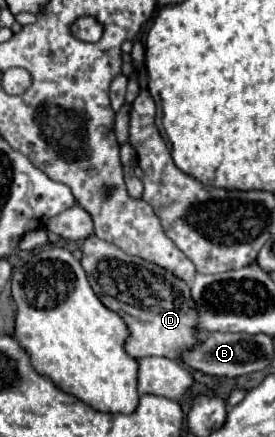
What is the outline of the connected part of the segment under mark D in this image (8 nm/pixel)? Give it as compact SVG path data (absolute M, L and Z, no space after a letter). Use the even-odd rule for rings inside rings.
M95 235L83 241L81 251L81 265L95 295L107 309L119 313L129 329L125 351L131 357L141 359L157 355L175 359L175 351L191 343L191 335L195 335L195 303L191 303L187 283L175 279L169 271L163 271L163 267L141 257L131 257L113 243L107 243Z

